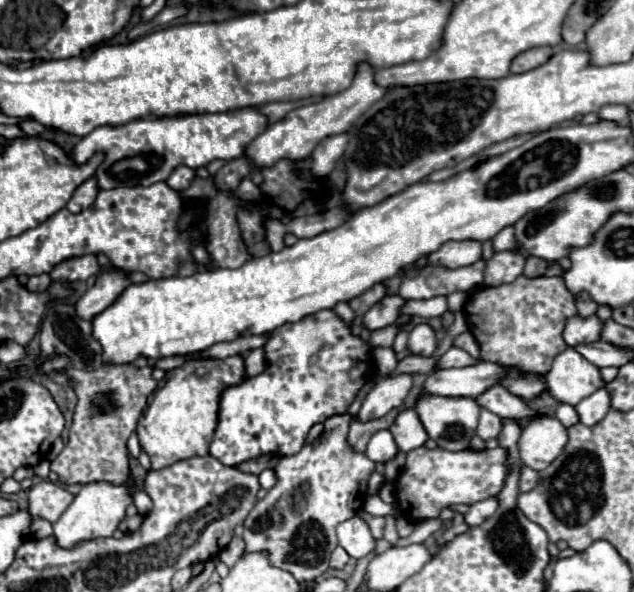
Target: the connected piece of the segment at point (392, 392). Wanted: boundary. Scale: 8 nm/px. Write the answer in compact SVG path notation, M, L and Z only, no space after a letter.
M410 374L380 378L378 382L374 382L370 392L366 394L356 418L360 422L368 422L368 420L374 420L374 418L388 414L392 408L400 408L404 398L408 396L410 388L412 388Z

